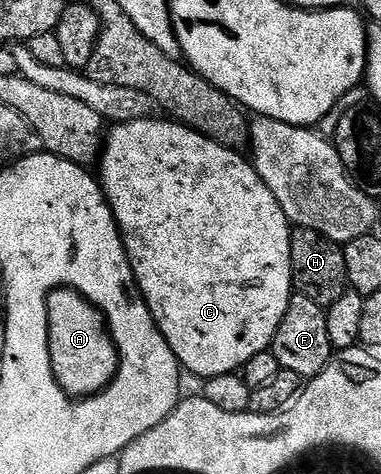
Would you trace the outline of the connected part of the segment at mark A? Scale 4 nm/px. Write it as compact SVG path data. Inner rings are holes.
M59 288L48 297L47 340L55 380L71 398L98 395L115 379L119 353L107 330L106 319L79 292Z

